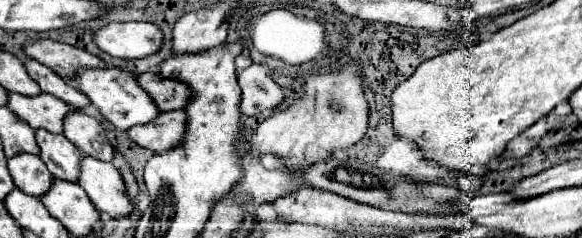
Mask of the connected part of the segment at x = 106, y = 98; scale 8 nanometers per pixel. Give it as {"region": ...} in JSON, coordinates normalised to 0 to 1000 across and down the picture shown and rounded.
{"region":[[[136,286],[129,303],[129,328],[119,336],[119,353],[125,370],[139,378],[156,420],[156,437],[167,454],[167,471],[180,504],[187,504],[198,538],[222,546],[235,521],[259,513],[273,479],[263,420],[232,345],[232,319],[215,303],[215,294],[204,294],[204,286]]]}

